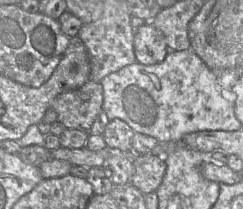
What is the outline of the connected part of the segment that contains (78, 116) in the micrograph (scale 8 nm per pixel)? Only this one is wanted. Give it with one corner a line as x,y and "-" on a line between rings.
88,80
81,87
55,97
51,106
66,128
89,131
103,110
104,92
100,82

